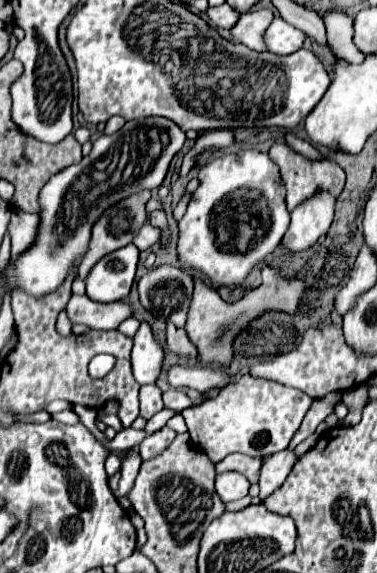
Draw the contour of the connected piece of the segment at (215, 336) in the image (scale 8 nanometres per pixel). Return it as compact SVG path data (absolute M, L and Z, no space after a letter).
M263 267L261 275L263 275L261 287L249 291L241 301L237 301L233 305L225 303L209 283L205 283L203 279L195 279L195 289L193 289L191 307L187 313L185 331L187 331L189 339L197 345L199 357L203 363L215 363L217 361L219 365L227 365L233 357L233 353L231 353L233 337L241 329L245 329L249 321L259 317L263 311L295 313L299 309L301 295L305 293L305 283L301 279L285 279L271 267Z

